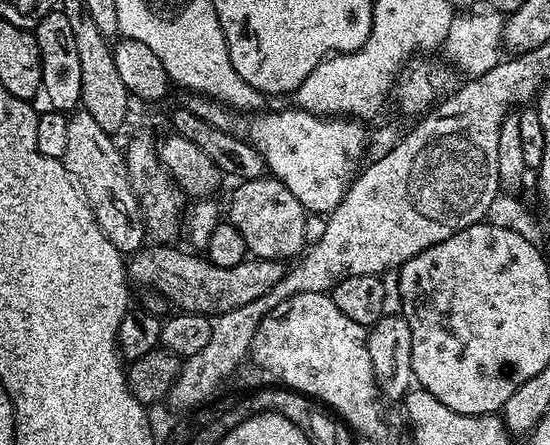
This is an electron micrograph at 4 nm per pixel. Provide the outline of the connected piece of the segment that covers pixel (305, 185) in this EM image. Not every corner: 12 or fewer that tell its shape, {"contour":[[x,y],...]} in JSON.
{"contour":[[189,97],[243,137],[307,213],[346,199],[367,155],[354,118],[290,106],[246,115]]}

